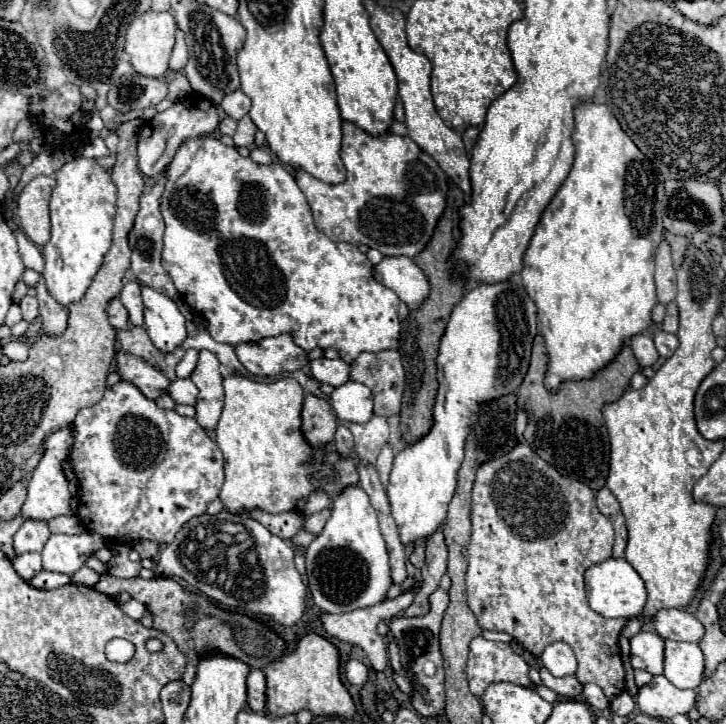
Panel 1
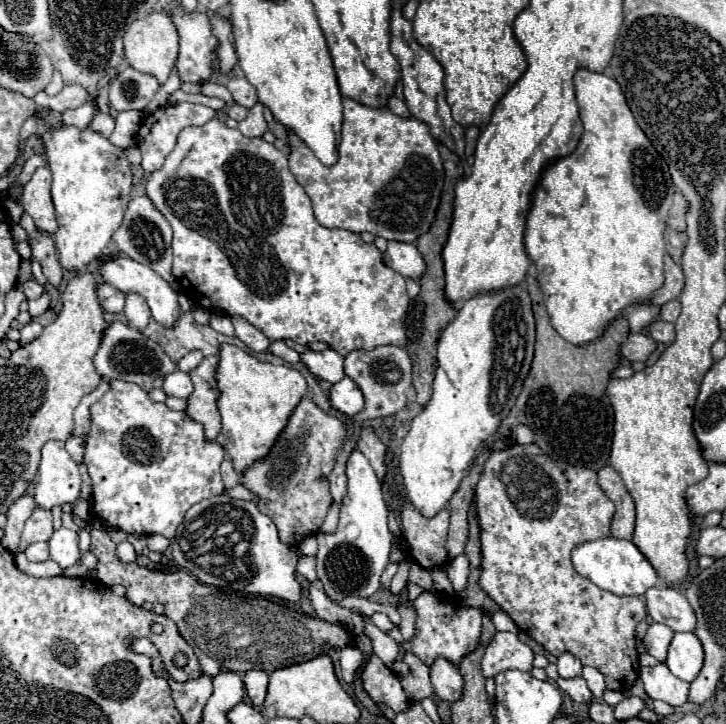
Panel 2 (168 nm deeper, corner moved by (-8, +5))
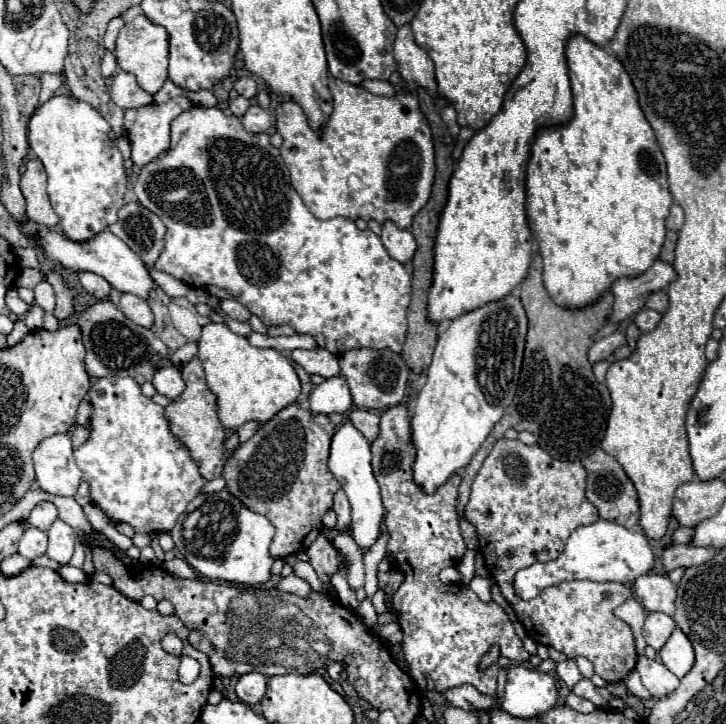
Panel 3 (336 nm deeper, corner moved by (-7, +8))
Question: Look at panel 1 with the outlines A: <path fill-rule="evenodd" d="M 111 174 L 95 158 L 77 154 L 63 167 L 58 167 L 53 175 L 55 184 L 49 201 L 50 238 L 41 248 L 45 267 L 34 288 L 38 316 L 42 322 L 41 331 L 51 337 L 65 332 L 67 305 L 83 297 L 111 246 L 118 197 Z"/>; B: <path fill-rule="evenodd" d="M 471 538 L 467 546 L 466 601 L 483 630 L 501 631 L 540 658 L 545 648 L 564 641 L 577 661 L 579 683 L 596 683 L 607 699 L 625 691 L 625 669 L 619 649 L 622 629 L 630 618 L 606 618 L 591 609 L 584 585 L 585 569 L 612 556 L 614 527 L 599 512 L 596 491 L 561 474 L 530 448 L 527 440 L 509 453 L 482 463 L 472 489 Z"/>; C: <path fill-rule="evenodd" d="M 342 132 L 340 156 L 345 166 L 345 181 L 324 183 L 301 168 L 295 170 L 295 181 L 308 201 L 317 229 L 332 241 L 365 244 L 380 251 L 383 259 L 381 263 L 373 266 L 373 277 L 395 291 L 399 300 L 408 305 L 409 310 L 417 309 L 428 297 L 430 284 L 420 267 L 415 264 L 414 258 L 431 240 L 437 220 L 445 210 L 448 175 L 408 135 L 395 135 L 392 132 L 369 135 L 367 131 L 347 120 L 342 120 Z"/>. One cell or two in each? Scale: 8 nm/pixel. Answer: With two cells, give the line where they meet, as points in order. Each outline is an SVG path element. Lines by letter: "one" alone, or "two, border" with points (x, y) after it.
A: two, border (42, 274), (48, 292), (65, 308)
B: one
C: two, border (383, 256), (402, 254), (413, 258)

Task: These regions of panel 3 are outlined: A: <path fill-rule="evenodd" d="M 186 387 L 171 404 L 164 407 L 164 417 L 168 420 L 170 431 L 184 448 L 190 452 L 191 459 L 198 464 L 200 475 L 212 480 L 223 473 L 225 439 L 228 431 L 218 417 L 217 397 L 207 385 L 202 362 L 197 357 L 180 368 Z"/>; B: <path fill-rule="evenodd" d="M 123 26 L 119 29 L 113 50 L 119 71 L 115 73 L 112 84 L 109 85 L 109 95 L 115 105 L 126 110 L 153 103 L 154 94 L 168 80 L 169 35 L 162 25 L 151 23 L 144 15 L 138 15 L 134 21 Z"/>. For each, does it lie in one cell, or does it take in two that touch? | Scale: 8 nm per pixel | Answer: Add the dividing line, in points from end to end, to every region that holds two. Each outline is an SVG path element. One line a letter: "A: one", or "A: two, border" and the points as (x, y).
A: one
B: two, border (119, 70), (129, 72), (142, 88), (153, 95)

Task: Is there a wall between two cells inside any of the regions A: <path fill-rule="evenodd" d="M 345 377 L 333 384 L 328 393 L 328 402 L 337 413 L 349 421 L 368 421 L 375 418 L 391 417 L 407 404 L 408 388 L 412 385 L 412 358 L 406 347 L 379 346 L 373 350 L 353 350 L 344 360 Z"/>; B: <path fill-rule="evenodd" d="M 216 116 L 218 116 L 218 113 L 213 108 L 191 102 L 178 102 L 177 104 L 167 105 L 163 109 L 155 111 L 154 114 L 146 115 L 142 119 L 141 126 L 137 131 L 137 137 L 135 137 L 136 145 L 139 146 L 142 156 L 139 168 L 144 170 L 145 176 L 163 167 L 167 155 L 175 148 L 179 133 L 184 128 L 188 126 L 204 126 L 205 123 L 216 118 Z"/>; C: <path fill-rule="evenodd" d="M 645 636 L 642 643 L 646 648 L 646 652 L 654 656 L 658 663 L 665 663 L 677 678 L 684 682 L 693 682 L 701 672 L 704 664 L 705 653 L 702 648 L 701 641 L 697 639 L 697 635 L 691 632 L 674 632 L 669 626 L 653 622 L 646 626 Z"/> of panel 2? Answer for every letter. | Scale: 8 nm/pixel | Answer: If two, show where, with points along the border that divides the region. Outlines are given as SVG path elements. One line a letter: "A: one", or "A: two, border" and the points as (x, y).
A: two, border (345, 375), (357, 384), (364, 396), (364, 406), (361, 410), (347, 418)
B: one
C: two, border (674, 632), (670, 639), (664, 662)

